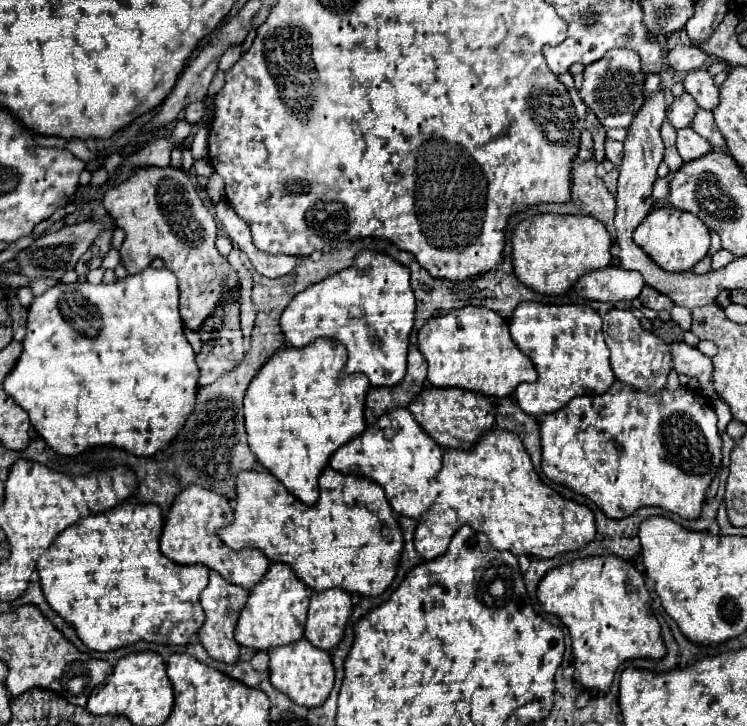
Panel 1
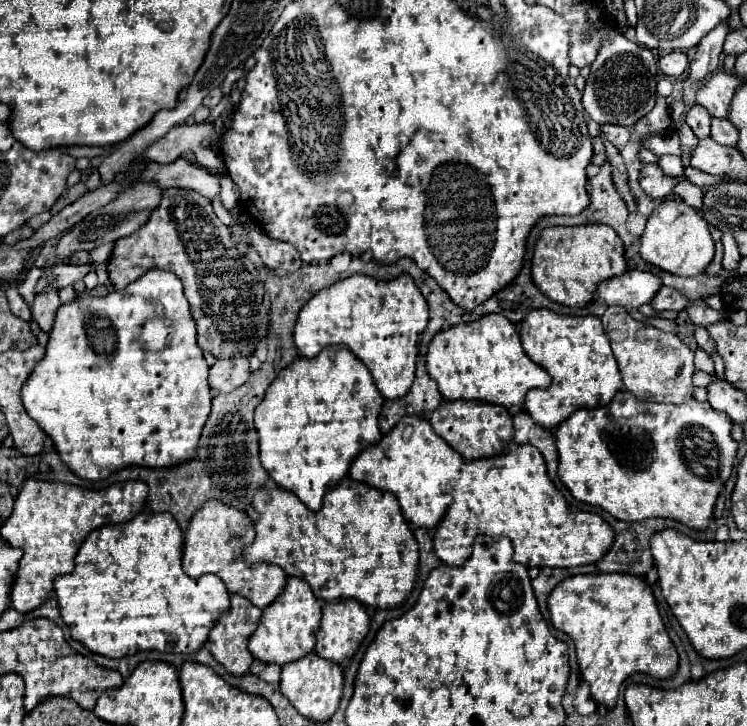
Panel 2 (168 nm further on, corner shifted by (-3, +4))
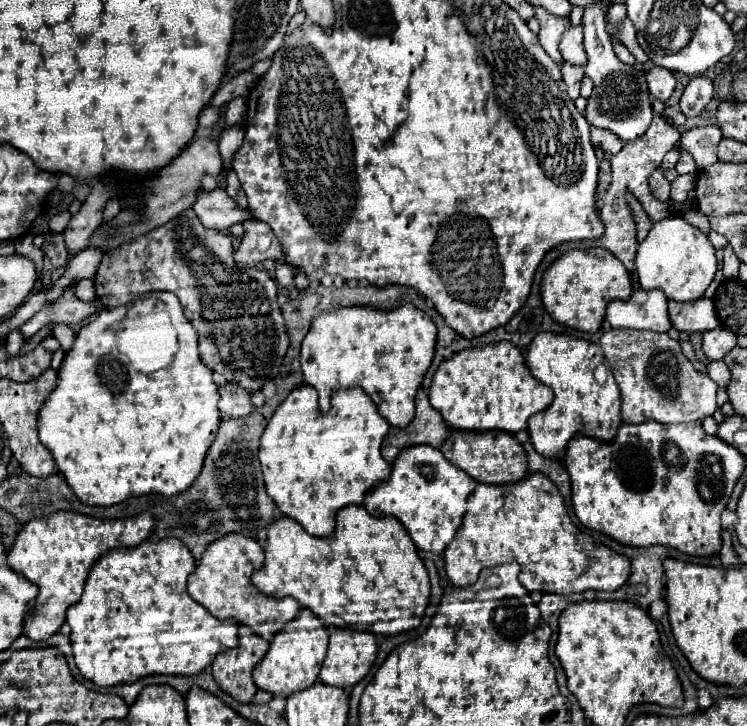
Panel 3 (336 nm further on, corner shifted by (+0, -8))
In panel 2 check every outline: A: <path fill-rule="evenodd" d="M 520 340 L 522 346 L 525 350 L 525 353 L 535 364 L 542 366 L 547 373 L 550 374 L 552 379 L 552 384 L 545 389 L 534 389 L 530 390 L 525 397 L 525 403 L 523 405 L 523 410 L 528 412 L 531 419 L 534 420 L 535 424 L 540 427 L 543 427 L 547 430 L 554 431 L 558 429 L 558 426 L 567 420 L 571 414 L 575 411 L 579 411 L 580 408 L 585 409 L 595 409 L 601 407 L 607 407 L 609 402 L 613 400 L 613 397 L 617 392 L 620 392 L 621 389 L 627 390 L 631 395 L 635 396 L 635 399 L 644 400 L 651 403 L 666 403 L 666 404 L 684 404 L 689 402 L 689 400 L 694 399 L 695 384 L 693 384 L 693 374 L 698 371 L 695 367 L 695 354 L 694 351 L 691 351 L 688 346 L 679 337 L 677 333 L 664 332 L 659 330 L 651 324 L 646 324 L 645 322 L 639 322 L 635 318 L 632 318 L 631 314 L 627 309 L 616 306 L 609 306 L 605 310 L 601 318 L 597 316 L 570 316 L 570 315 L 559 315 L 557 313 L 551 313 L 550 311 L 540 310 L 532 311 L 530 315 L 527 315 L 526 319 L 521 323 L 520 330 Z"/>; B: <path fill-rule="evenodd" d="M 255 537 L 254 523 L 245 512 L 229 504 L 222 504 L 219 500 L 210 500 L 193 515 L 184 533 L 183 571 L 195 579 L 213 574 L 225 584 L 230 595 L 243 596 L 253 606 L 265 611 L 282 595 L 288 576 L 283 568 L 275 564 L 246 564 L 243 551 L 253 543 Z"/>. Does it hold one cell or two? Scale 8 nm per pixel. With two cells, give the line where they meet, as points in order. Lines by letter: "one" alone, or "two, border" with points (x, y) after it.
A: two, border (600, 318), (612, 353), (624, 388)
B: one

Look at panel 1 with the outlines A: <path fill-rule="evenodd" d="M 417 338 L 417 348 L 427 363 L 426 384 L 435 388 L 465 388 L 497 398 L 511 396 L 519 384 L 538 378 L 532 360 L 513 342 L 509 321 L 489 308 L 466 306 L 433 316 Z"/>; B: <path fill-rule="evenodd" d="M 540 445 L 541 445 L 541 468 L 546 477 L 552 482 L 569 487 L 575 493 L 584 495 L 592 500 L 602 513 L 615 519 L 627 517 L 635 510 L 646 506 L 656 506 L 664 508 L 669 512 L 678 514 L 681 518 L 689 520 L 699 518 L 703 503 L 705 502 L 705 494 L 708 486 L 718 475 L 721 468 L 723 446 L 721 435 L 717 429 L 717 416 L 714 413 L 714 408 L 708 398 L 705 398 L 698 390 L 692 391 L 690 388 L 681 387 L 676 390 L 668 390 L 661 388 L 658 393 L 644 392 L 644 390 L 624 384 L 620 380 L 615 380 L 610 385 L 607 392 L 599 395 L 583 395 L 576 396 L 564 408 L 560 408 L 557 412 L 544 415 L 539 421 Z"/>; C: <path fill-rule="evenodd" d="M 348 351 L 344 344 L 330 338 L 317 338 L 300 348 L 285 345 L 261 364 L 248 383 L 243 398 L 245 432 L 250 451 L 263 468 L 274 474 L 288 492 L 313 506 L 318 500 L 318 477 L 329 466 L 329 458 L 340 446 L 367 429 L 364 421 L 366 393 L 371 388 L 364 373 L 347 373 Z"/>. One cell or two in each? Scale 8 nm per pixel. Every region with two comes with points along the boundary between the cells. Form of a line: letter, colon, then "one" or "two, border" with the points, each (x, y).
A: one
B: one
C: one

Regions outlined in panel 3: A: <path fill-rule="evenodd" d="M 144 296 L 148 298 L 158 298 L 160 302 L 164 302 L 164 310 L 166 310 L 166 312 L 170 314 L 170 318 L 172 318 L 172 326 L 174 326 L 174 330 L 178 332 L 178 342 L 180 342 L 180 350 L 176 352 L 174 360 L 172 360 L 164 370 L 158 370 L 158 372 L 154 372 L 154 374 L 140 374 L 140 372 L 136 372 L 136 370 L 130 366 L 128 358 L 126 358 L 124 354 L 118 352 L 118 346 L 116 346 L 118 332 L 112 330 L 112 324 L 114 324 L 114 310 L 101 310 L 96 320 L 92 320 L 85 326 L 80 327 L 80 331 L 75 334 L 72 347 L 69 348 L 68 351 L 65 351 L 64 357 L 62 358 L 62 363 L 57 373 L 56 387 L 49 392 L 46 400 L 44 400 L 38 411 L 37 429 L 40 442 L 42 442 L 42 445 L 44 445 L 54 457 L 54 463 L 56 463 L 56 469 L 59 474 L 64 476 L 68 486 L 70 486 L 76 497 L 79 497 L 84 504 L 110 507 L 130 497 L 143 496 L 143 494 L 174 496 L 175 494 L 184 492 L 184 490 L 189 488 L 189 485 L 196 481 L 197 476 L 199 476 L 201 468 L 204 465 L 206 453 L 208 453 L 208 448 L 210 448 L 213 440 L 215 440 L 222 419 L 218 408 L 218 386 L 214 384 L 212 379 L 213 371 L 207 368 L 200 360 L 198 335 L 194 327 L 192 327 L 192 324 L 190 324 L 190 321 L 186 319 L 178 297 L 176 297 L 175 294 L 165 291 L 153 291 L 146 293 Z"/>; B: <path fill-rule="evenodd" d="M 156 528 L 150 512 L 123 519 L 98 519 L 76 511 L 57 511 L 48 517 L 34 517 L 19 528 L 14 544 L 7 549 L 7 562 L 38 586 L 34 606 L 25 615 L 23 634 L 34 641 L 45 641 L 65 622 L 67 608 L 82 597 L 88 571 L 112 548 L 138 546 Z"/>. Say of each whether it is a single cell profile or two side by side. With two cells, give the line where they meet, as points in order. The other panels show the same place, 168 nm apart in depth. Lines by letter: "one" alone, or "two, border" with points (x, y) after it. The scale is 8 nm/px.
A: one
B: one

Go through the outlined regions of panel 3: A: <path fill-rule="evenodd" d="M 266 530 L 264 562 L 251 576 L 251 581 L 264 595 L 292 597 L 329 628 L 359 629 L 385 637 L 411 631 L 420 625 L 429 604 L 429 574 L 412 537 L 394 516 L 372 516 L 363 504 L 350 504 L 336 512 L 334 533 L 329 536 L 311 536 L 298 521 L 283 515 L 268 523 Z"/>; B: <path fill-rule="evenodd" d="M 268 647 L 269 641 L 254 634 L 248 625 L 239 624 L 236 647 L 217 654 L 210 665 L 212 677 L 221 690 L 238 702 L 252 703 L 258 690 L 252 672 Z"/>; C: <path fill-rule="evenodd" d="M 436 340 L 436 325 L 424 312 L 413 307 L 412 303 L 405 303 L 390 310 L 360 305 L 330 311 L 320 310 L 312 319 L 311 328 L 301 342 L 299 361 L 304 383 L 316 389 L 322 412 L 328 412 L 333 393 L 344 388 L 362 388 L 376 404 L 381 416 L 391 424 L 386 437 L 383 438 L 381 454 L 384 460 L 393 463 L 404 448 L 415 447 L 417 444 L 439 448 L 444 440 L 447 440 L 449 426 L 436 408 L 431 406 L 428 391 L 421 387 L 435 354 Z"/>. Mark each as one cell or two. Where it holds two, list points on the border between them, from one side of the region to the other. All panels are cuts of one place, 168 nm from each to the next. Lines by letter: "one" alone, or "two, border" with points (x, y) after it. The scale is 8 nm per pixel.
A: one
B: one
C: two, border (420, 386), (415, 393), (413, 417), (402, 427), (391, 425)

